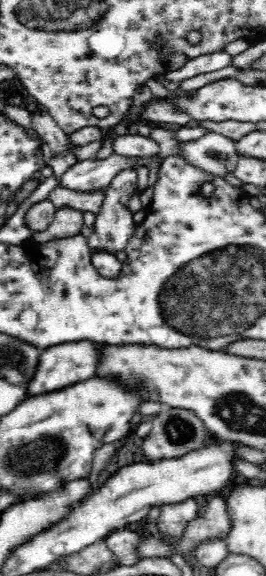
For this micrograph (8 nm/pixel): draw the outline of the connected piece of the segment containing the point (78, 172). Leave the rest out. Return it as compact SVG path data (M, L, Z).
M117 153L104 159L77 160L57 178L57 187L79 192L105 192L115 174L127 168L134 168L133 157Z

